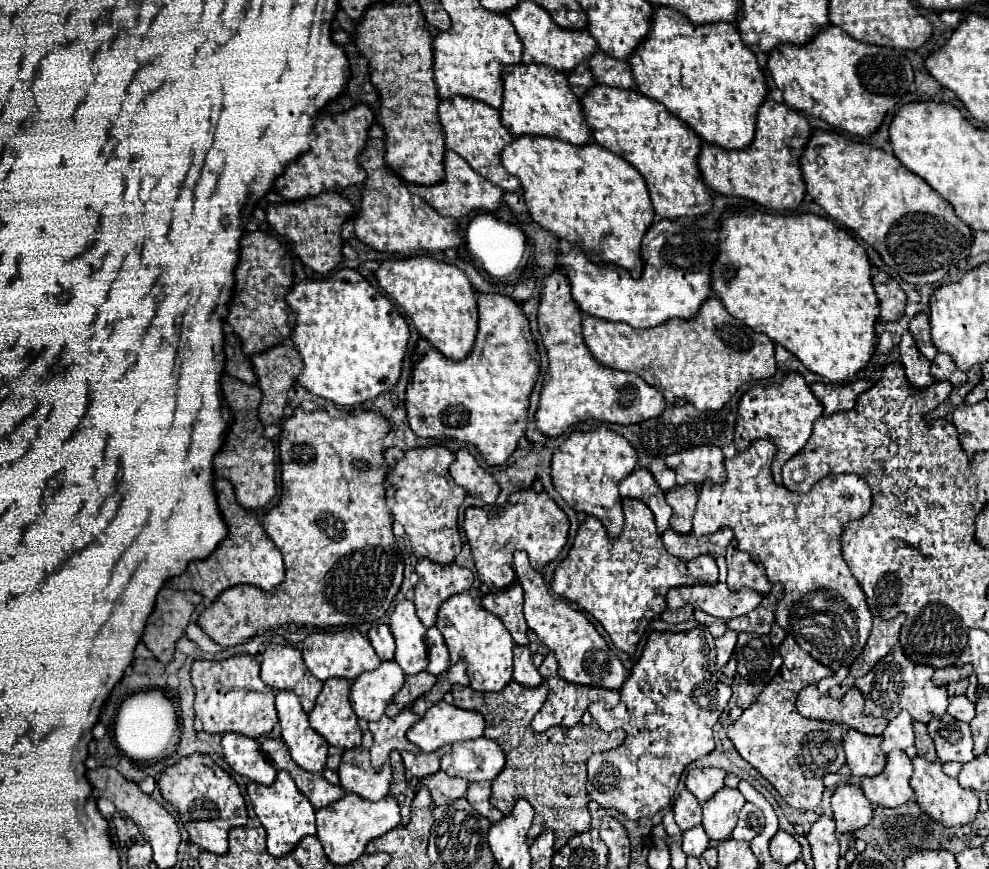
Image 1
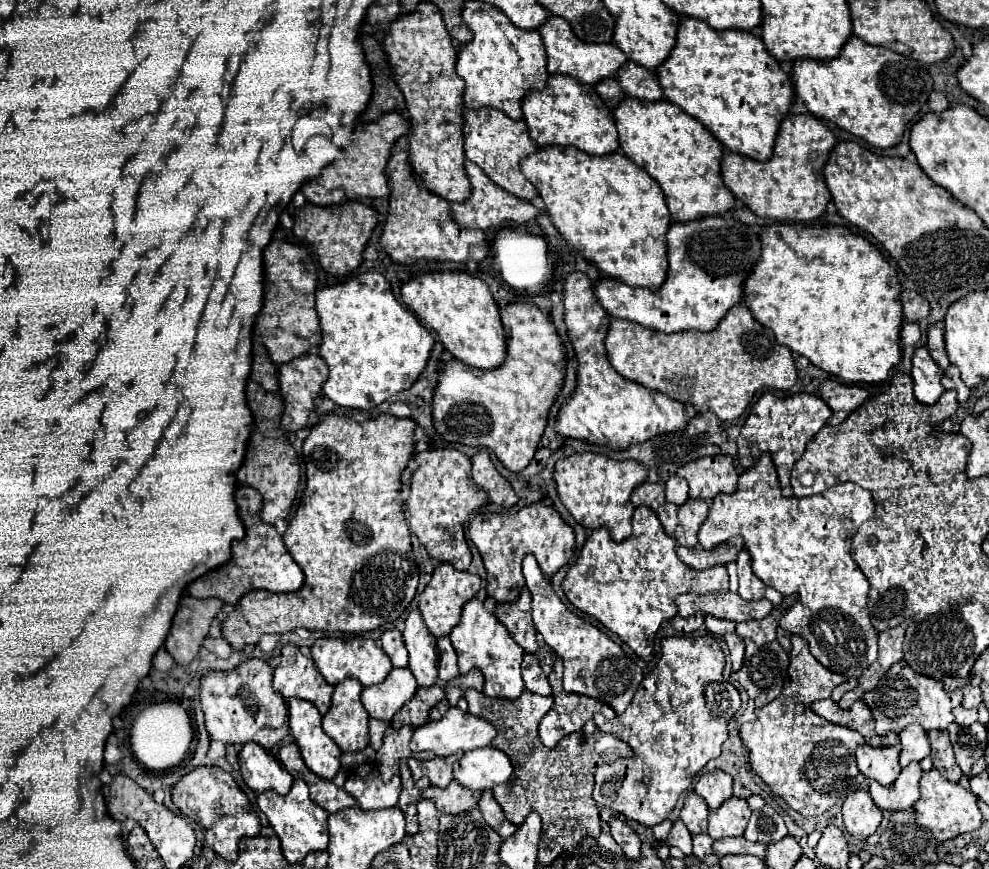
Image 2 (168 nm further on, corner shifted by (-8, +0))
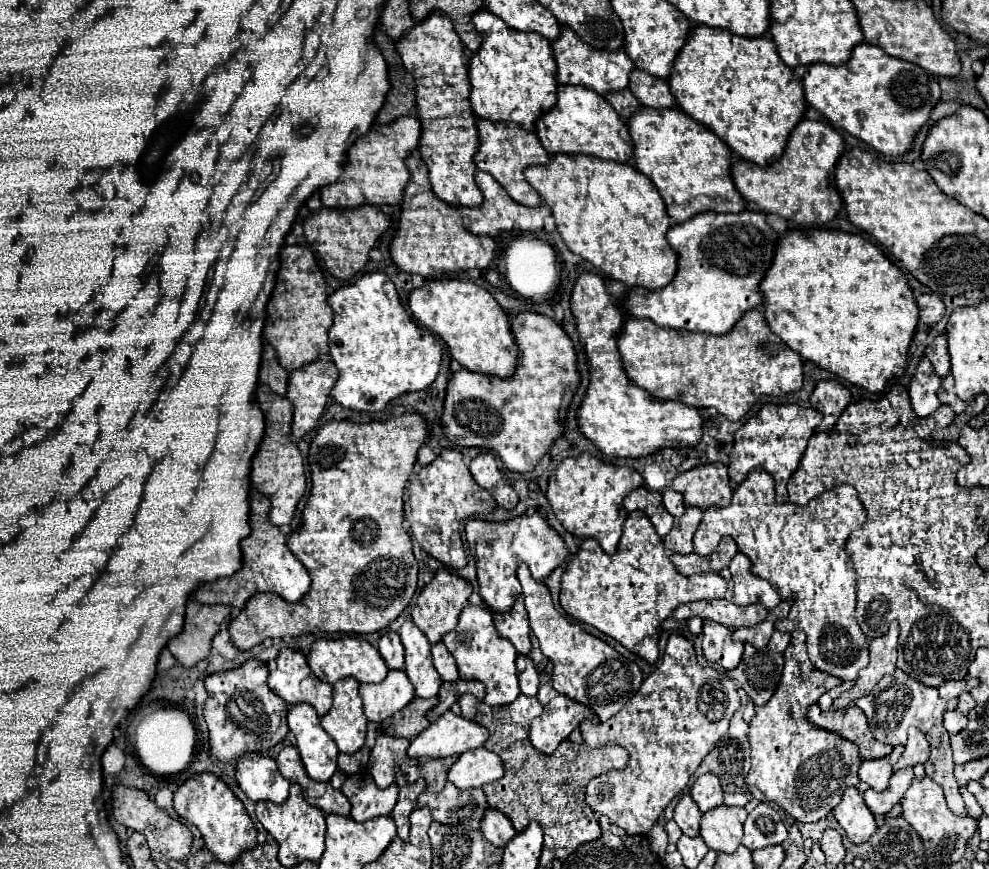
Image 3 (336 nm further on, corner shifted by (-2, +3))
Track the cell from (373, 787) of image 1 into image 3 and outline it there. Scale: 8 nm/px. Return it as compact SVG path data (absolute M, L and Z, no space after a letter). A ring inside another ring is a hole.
M361 770L353 776L347 776L341 792L351 802L351 818L355 822L365 822L377 816L389 816L397 802L397 784L381 790L377 788L373 776L367 770Z

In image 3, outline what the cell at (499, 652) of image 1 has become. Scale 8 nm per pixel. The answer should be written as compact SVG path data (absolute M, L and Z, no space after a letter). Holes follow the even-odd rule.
M467 604L459 616L457 628L451 630L449 634L445 634L443 644L455 658L459 676L463 680L479 680L485 684L485 688L487 688L485 704L505 706L505 704L511 704L519 696L519 682L517 682L517 670L515 670L517 650L513 648L513 644L509 640L505 640L497 634L491 612L487 608Z

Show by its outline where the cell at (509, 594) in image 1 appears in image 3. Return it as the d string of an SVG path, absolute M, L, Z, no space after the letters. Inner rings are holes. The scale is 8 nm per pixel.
M519 596L515 600L515 606L511 612L497 612L493 614L493 622L501 638L509 640L517 652L527 654L531 652L531 640L529 640L529 622L527 622L527 610L523 606L523 598Z

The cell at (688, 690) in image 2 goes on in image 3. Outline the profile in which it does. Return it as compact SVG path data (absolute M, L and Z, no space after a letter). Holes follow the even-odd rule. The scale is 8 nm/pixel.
M671 634L661 664L649 678L643 680L639 692L621 710L603 724L595 726L591 720L585 720L579 726L583 742L587 746L599 748L613 742L629 752L629 764L623 772L601 774L587 784L589 808L607 816L613 824L619 824L619 828L629 834L647 834L659 820L665 806L687 786L689 778L695 774L713 744L717 744L717 740L727 732L729 720L737 708L739 694L735 690L735 684L729 678L721 676L717 670L699 666L695 660L693 642L689 642L681 634Z

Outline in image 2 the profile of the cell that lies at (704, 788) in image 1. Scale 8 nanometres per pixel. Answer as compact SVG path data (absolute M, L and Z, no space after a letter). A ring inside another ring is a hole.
M719 769L705 771L695 785L695 793L707 801L709 809L717 809L725 799L733 795L733 777Z

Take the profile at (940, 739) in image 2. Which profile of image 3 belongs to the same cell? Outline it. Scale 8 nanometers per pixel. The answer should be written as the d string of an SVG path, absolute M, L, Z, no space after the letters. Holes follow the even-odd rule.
M939 724L939 726L933 726L927 732L927 740L929 740L929 746L931 746L931 756L925 762L927 776L931 780L935 780L943 788L945 800L947 800L947 804L949 804L953 814L969 816L969 812L967 812L967 808L965 808L965 804L961 800L959 786L955 782L955 776L953 776L953 758L951 758L949 734Z

